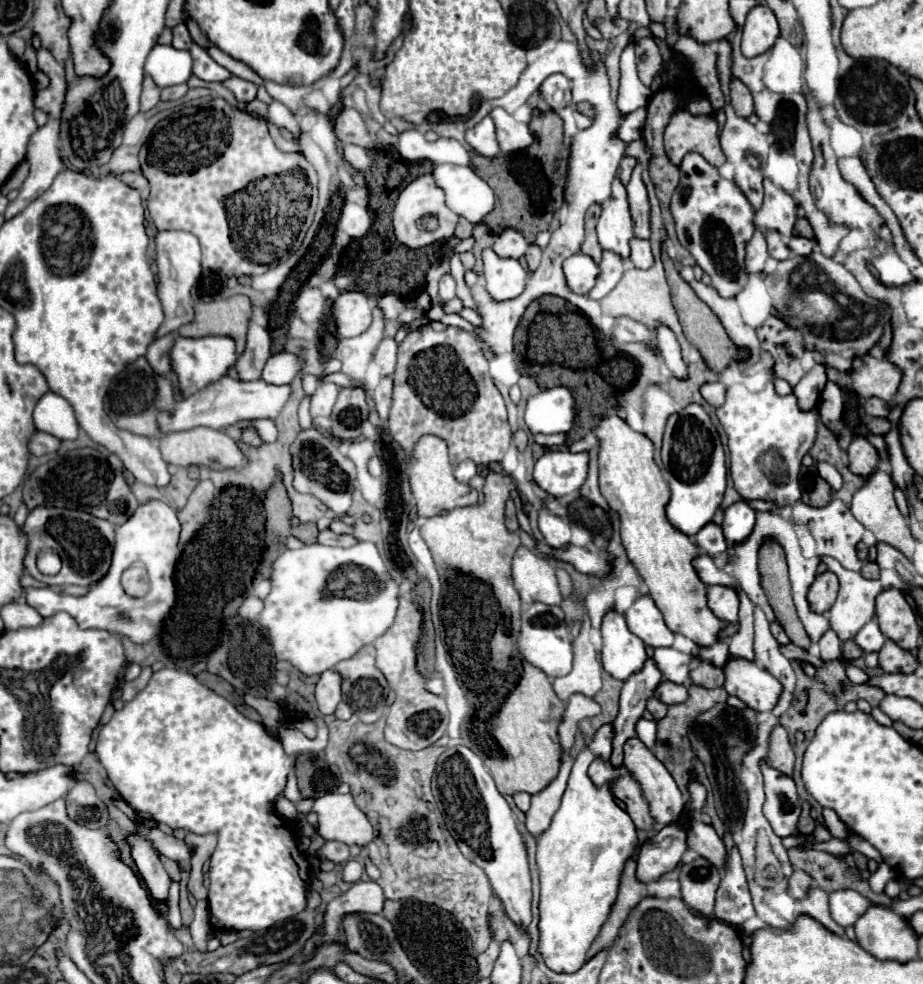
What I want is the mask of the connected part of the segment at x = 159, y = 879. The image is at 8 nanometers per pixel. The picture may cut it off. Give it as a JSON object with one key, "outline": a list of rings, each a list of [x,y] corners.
{"outline":[[[140,834],[128,836],[128,842],[132,846],[132,858],[138,868],[138,874],[142,876],[144,884],[148,886],[152,898],[158,902],[168,900],[170,876],[164,870],[162,862],[158,860],[152,844],[148,844],[148,840],[144,840],[144,836],[140,836]]]}

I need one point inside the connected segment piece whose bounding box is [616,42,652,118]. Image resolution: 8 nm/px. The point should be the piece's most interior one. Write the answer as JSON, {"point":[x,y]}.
{"point":[633,94]}

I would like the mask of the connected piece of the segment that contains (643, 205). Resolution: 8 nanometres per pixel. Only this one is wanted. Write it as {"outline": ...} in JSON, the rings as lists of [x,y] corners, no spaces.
{"outline":[[[637,164],[632,172],[630,182],[626,184],[626,194],[628,194],[628,204],[630,204],[630,216],[634,222],[634,236],[636,238],[648,238],[650,236],[650,202],[646,194],[646,186],[640,178],[642,172],[641,164]]]}

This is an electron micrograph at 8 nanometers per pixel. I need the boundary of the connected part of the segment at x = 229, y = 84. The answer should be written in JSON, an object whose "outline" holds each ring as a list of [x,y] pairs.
{"outline":[[[236,76],[228,78],[228,80],[224,82],[224,86],[226,86],[228,90],[232,90],[234,96],[236,96],[240,102],[252,102],[252,100],[256,98],[256,90],[258,90],[256,84],[248,82],[248,80],[242,80],[242,78],[236,78]]]}

